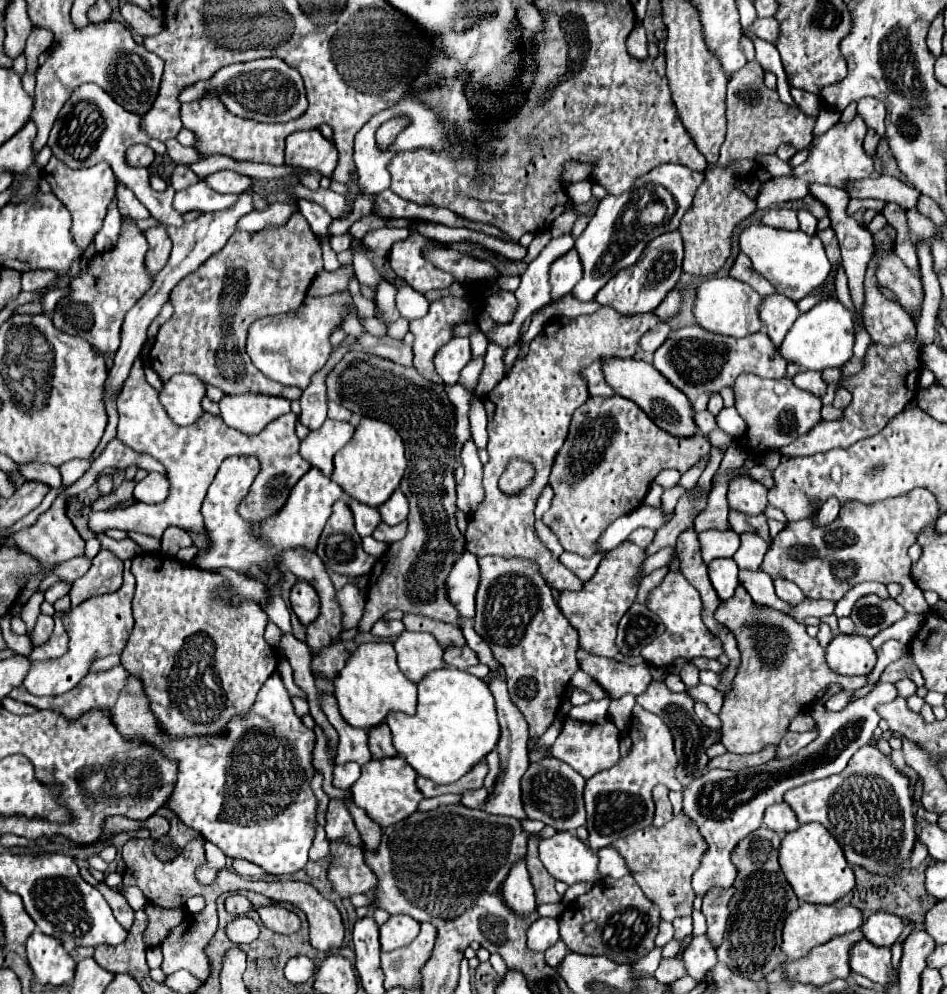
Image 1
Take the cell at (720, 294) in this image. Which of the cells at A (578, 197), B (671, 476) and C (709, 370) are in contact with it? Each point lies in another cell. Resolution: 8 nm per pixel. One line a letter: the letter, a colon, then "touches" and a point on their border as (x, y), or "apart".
A: apart
B: apart
C: touches (724, 335)

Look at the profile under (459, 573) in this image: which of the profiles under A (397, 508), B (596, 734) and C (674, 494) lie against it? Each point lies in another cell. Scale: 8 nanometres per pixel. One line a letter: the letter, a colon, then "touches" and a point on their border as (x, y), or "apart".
A: apart
B: apart
C: apart

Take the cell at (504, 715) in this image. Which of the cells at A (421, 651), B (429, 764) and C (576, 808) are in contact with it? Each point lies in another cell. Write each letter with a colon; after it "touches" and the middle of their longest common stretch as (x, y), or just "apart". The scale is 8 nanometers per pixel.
A: apart
B: touches (496, 714)
C: touches (520, 790)

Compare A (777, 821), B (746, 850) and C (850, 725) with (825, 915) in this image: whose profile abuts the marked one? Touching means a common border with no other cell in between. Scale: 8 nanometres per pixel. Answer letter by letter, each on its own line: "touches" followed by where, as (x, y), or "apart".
A: apart
B: touches (780, 932)
C: apart

